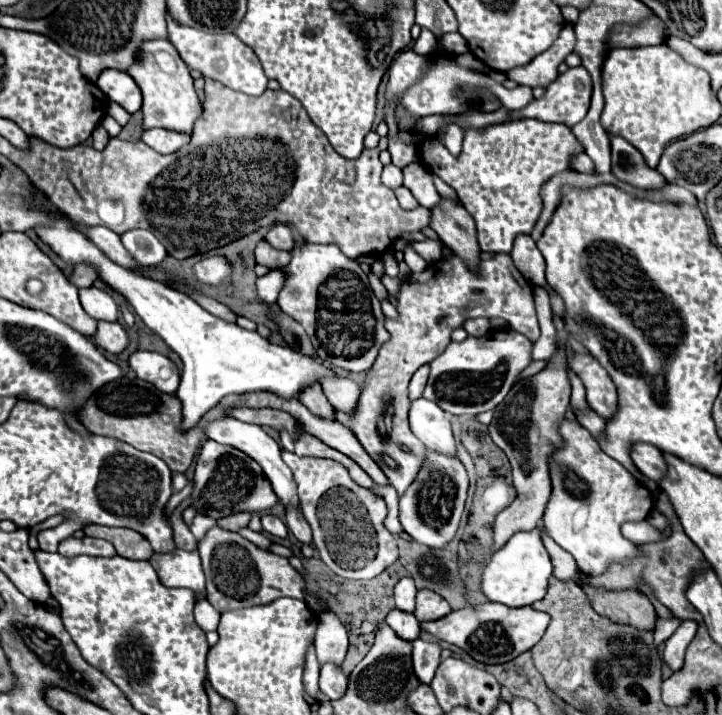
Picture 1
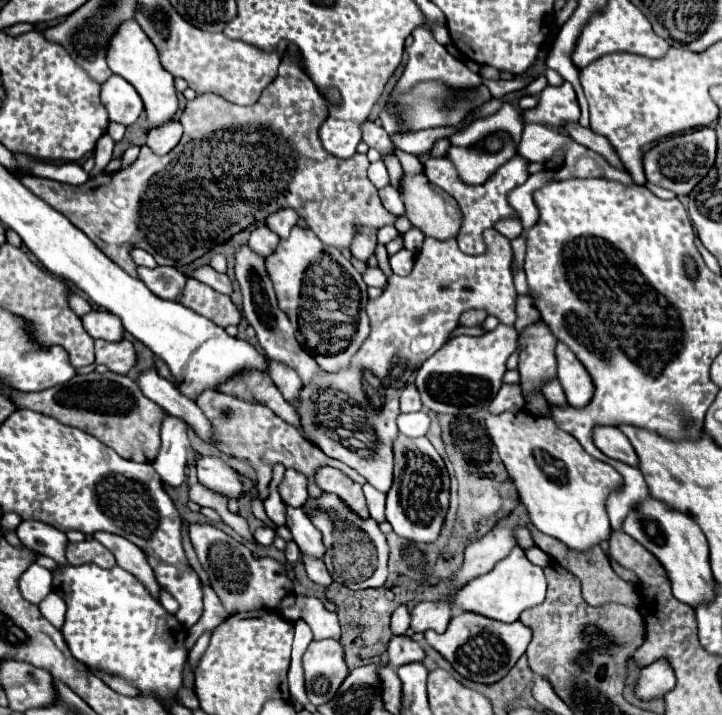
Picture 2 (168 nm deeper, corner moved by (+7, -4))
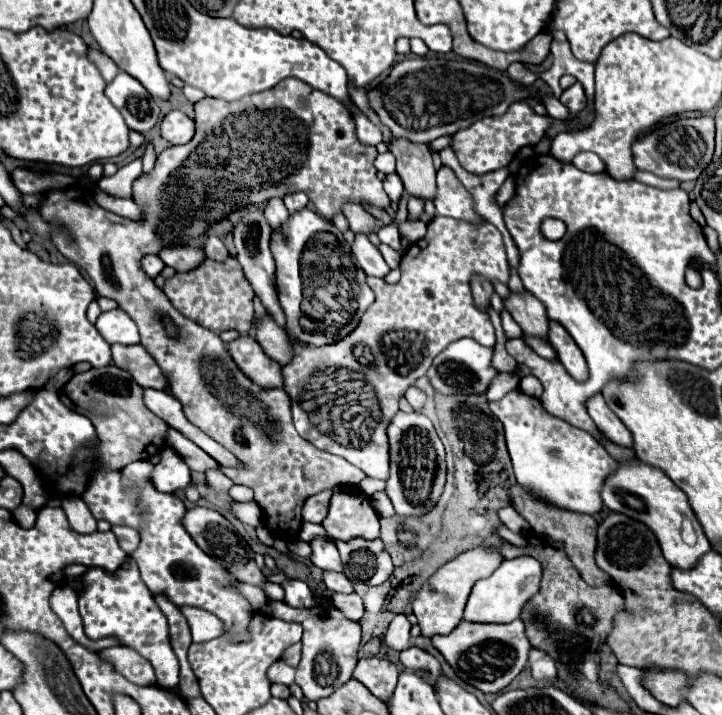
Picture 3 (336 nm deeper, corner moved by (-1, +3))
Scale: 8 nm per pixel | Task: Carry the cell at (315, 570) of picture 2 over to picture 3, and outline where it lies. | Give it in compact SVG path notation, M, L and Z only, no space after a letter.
M325 572L323 580L325 580L325 586L327 586L331 592L341 592L341 594L351 594L351 592L353 592L353 584L351 584L351 580L349 580L345 574Z

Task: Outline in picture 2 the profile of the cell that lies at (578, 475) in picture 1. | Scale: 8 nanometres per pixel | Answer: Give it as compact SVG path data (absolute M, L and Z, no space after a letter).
M527 411L489 415L485 413L487 431L517 485L531 523L545 535L559 539L569 549L585 553L611 537L609 515L605 509L611 491L621 489L621 475L593 459L581 443L567 431L559 429L551 417L535 417Z

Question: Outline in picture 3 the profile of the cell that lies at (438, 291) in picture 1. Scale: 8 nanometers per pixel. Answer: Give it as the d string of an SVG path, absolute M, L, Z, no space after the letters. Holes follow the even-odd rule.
M435 216L427 226L425 238L413 242L405 250L401 258L401 280L397 284L387 284L383 278L367 276L367 284L375 292L375 302L365 310L351 334L321 348L297 348L293 360L281 368L283 390L291 398L297 432L313 446L341 456L349 464L361 468L367 476L385 480L385 476L389 476L389 442L385 430L399 410L397 402L405 390L427 374L433 358L445 350L445 346L459 338L473 338L489 348L495 346L495 330L489 316L473 304L469 288L469 278L473 274L481 274L489 280L509 280L509 264L501 232L487 222L471 224L465 220ZM355 344L371 348L373 362L369 366L361 366L353 358L351 350ZM339 370L343 372L343 380L351 380L355 384L363 380L363 388L353 388L359 392L355 396L355 404L365 412L359 426L357 446L339 444L335 438L323 434L309 420L309 412L305 410L305 406L315 400L317 388L321 388L315 384L325 380L325 374L335 374Z

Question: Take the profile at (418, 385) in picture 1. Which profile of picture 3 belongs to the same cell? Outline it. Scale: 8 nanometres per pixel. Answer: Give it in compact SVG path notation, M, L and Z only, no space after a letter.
M413 386L405 392L405 398L407 398L407 402L411 404L411 408L415 412L419 412L423 408L423 404L425 404L425 394L419 388L413 388Z

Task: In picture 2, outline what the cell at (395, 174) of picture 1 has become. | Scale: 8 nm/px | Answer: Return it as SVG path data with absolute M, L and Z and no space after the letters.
M381 159L375 161L375 163L371 163L371 167L369 167L369 179L371 179L371 183L373 183L377 189L389 185L389 175L387 175L385 163L383 163Z

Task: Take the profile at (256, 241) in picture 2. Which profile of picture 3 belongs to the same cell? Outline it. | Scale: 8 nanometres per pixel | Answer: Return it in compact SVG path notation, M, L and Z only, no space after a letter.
M271 198L265 204L265 218L269 218L271 228L277 228L277 224L283 224L289 218L289 212L283 204L283 198Z

